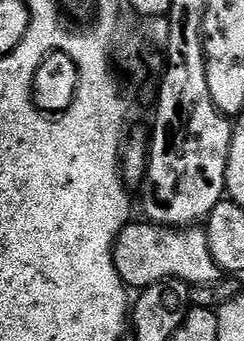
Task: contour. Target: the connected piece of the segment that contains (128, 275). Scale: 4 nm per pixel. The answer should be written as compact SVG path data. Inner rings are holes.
M130 223L117 236L117 242L113 245L113 262L115 271L119 271L119 279L133 291L145 289L148 285L153 285L157 281L172 279L174 281L184 281L186 285L202 285L208 281L220 281L223 274L211 259L211 251L207 243L207 235L204 228L201 227L182 227L171 229L163 225L144 223L145 225L136 225Z

